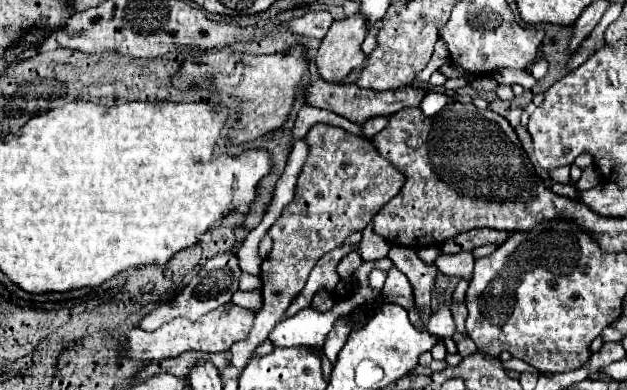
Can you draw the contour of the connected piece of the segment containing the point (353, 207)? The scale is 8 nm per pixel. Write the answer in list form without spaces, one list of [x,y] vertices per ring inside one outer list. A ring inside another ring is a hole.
[[[315,124],[305,136],[305,144],[309,146],[309,154],[297,178],[295,198],[283,208],[283,214],[269,230],[273,250],[261,264],[263,308],[255,316],[249,336],[231,346],[231,366],[237,370],[243,370],[255,348],[267,340],[293,298],[303,290],[317,260],[337,248],[353,232],[363,230],[405,184],[405,176],[363,136],[351,136],[331,124]]]

